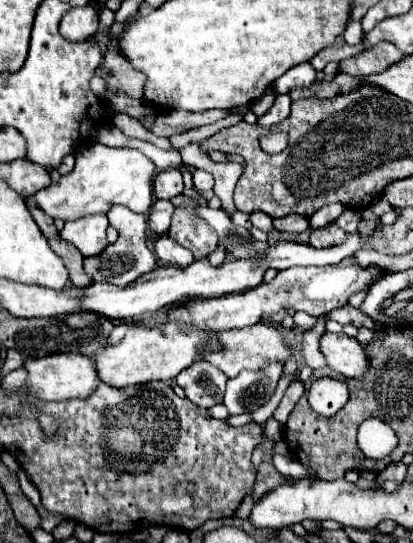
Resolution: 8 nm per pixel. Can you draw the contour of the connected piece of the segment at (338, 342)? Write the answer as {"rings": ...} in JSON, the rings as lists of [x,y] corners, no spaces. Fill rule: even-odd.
{"rings":[[[325,332],[321,336],[321,352],[327,358],[329,368],[333,368],[345,378],[361,380],[365,372],[369,372],[369,354],[355,338],[349,338],[343,332]]]}

